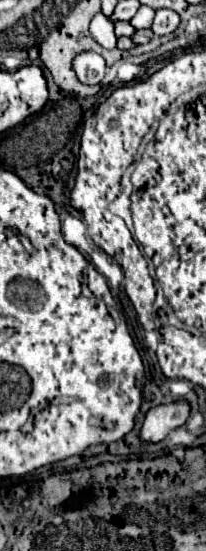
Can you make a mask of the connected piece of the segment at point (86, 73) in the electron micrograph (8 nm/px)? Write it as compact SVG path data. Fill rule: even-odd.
M95 52L77 54L75 60L73 60L73 68L75 68L77 78L87 86L99 84L103 80L103 76L105 76L105 70L107 70L105 60Z

